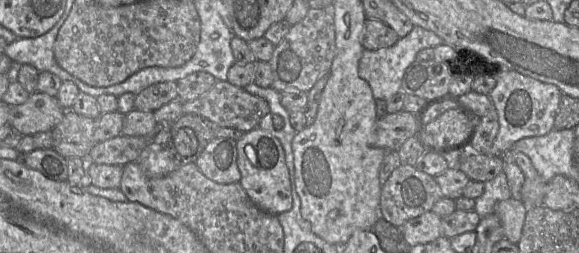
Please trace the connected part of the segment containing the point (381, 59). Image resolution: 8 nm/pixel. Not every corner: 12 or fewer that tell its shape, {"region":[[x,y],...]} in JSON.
{"region":[[414,26],[388,48],[364,49],[358,75],[375,100],[401,91],[419,51],[445,44]]}

